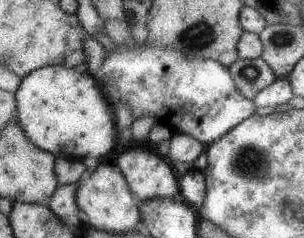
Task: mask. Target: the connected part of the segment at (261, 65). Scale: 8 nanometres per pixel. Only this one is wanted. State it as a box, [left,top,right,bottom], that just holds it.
[229,57,277,99]

